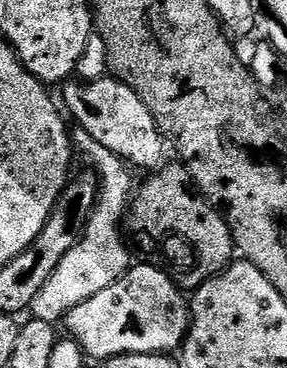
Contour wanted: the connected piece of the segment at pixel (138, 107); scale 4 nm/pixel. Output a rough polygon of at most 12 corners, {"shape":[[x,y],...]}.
{"shape":[[129,85],[66,87],[70,118],[135,169],[164,162],[164,136]]}

